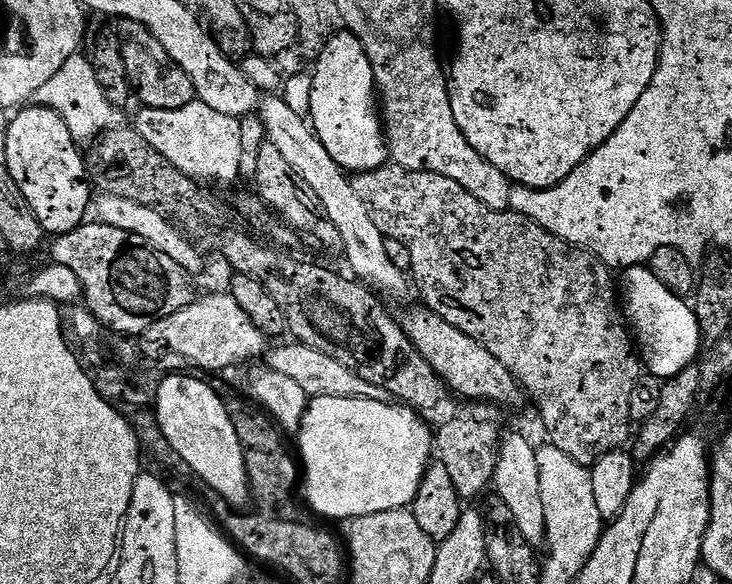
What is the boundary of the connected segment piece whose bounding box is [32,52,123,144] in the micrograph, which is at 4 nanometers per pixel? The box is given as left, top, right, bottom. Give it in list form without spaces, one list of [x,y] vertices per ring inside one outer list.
[[[80,52],[68,58],[58,73],[35,92],[32,100],[37,107],[54,109],[59,113],[71,130],[71,136],[82,144],[123,123],[121,109],[109,102],[90,62]]]

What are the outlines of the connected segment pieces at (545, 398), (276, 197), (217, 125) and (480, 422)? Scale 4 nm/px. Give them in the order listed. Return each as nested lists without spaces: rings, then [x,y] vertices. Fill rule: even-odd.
[[[391,162],[384,165],[383,168],[375,168],[369,172],[358,172],[351,177],[354,186],[354,194],[362,198],[362,206],[366,206],[370,214],[370,222],[382,230],[385,238],[397,240],[408,246],[410,250],[410,269],[411,279],[420,287],[420,296],[426,307],[446,318],[450,326],[458,326],[462,334],[470,334],[474,342],[482,342],[510,374],[520,383],[520,387],[536,403],[536,408],[540,411],[540,420],[544,423],[544,428],[549,432],[550,443],[555,448],[570,454],[574,462],[585,466],[591,466],[596,463],[597,456],[604,456],[607,452],[615,452],[625,447],[624,443],[630,440],[630,390],[634,390],[634,382],[642,375],[642,360],[634,347],[633,337],[626,327],[623,319],[616,320],[616,296],[612,293],[612,276],[607,264],[604,264],[597,256],[591,252],[585,252],[583,248],[577,248],[574,244],[568,244],[562,238],[547,232],[537,220],[526,218],[522,214],[513,212],[495,212],[490,210],[478,198],[474,198],[458,182],[446,178],[442,174],[433,172],[415,172],[406,170],[402,166]]]
[[[267,142],[262,146],[262,152],[258,154],[258,170],[254,183],[256,183],[255,191],[263,198],[264,203],[279,219],[295,228],[297,233],[304,235],[305,232],[306,235],[313,236],[324,248],[339,249],[341,247],[338,230],[334,222],[330,222],[326,210],[320,204],[318,194],[314,194],[314,190],[310,190],[308,183],[298,178],[298,174],[294,174],[294,166],[290,166],[290,162],[282,158],[278,146]]]
[[[197,100],[179,110],[141,107],[139,111],[134,121],[136,132],[142,134],[142,138],[176,169],[200,182],[230,182],[239,179],[238,159],[242,156],[239,117],[221,114]]]
[[[468,402],[453,420],[441,426],[434,436],[434,452],[438,462],[446,466],[446,471],[454,482],[454,490],[461,498],[476,496],[484,487],[492,484],[496,472],[498,445],[502,439],[500,416],[488,402]]]

